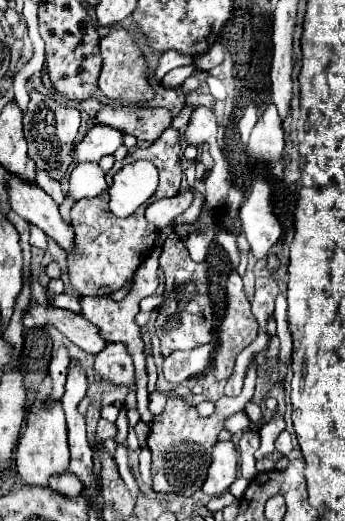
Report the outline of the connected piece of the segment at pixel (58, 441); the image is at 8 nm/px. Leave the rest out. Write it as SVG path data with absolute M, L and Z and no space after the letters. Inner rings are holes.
M61 403L53 405L51 409L45 409L41 405L29 407L29 425L25 429L25 435L17 447L17 471L21 479L27 485L47 489L49 479L53 475L61 475L69 467L69 447L67 447L67 425L65 425L65 413L61 409Z

